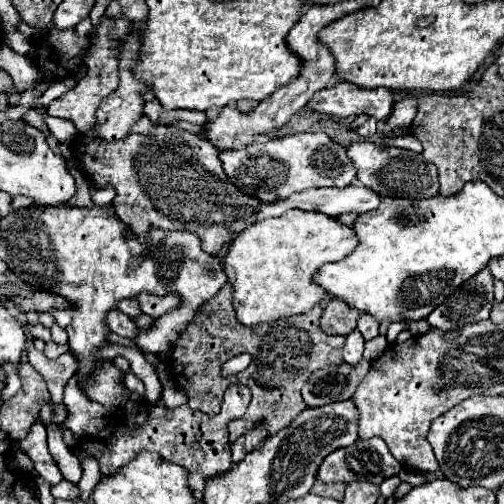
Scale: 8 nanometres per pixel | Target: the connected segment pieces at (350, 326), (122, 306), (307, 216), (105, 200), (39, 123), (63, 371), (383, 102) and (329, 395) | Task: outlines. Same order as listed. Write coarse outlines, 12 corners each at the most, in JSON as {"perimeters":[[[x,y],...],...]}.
{"perimeters":[[[331,299],[321,329],[327,335],[347,335],[357,327],[355,309]],[[133,299],[117,303],[117,311],[137,317],[141,315],[139,303]],[[293,209],[223,257],[251,327],[327,299],[311,281],[355,249],[351,227]],[[91,183],[91,201],[95,205],[111,205],[115,189],[95,187]],[[33,108],[21,119],[39,129],[45,136],[50,131],[43,117]],[[33,345],[27,359],[41,373],[53,403],[63,401],[63,387],[79,369],[73,353],[47,359]],[[337,83],[309,107],[339,119],[391,113],[393,93]],[[369,361],[319,369],[307,379],[309,407],[351,399]]]}

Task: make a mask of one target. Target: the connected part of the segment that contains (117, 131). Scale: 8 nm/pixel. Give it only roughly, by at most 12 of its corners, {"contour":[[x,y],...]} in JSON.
{"contour":[[135,33],[119,49],[121,85],[101,101],[93,135],[125,139],[149,91],[131,77]]}

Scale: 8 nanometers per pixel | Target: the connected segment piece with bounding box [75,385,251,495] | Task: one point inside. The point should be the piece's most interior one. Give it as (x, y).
(124, 435)

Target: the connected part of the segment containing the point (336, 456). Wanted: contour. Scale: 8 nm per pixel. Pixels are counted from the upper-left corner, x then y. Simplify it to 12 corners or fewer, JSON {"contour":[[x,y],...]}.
{"contour":[[379,437],[329,453],[323,483],[381,485],[401,465]]}

